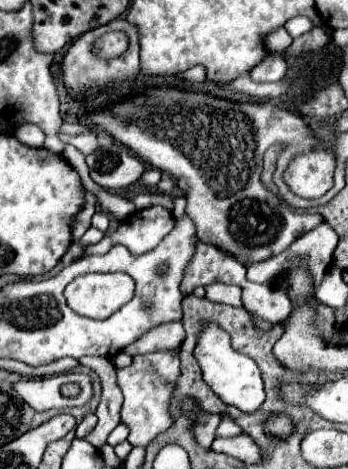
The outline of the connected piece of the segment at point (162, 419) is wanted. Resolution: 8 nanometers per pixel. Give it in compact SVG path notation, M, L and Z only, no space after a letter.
M153 352L133 358L133 364L117 370L117 382L123 390L125 402L121 408L121 422L129 428L131 446L147 446L157 434L171 426L169 418L169 398L175 390L175 380L179 376L179 354L177 352Z

